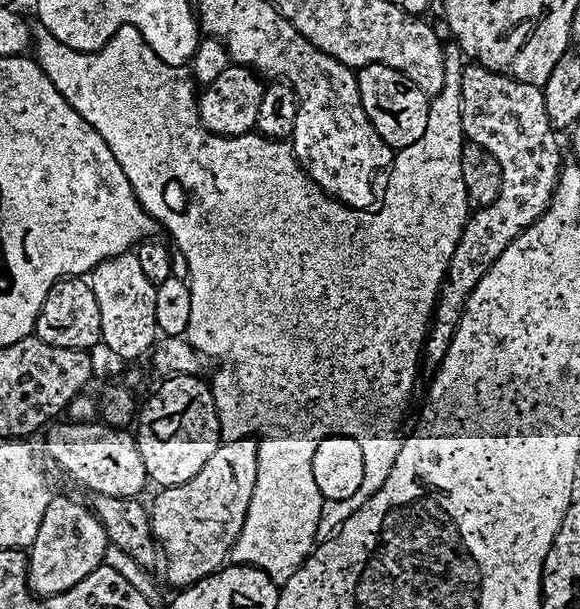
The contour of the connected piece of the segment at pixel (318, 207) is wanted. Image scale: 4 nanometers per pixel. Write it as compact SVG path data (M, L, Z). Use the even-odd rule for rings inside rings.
M123 26L113 36L111 43L100 50L81 52L61 44L53 45L42 47L39 57L52 58L51 73L57 79L65 78L72 85L71 93L74 95L76 109L100 134L107 137L109 146L115 151L128 179L135 187L141 205L176 237L175 245L178 250L180 245L180 250L188 261L187 277L192 288L192 308L186 337L195 350L199 350L209 359L217 358L220 361L216 375L210 378L210 385L220 421L221 439L225 442L253 436L258 439L258 480L254 484L254 496L250 500L246 524L242 526L242 532L232 549L231 561L242 566L256 566L270 575L276 583L286 583L312 553L318 520L326 506L326 501L315 483L312 467L318 444L336 435L352 437L367 453L367 465L377 466L380 470L391 469L396 463L396 457L400 455L400 425L404 422L404 413L408 410L408 401L412 398L412 389L415 388L416 377L420 374L422 351L430 333L430 323L438 305L440 288L448 276L448 265L470 217L468 188L462 176L466 135L461 95L440 92L431 99L426 132L422 140L403 147L404 171L392 186L392 199L381 208L380 214L376 214L375 209L356 210L352 206L346 206L324 190L302 165L298 154L296 159L296 154L287 146L287 141L265 137L260 132L221 136L209 130L202 121L198 90L196 94L195 88L192 87L193 79L187 73L184 75L185 71L181 67L164 62L137 26Z

